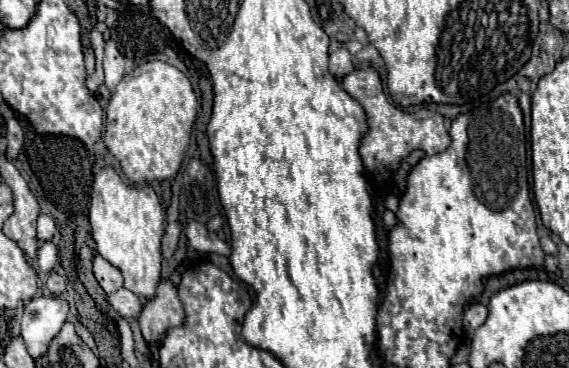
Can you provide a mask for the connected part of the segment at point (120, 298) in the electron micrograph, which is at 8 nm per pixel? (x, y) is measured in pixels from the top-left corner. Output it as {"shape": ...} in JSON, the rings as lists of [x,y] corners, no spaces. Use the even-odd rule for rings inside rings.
{"shape":[[[121,287],[119,291],[109,295],[109,305],[125,319],[137,317],[141,313],[141,309],[143,309],[143,301],[125,287]]]}

